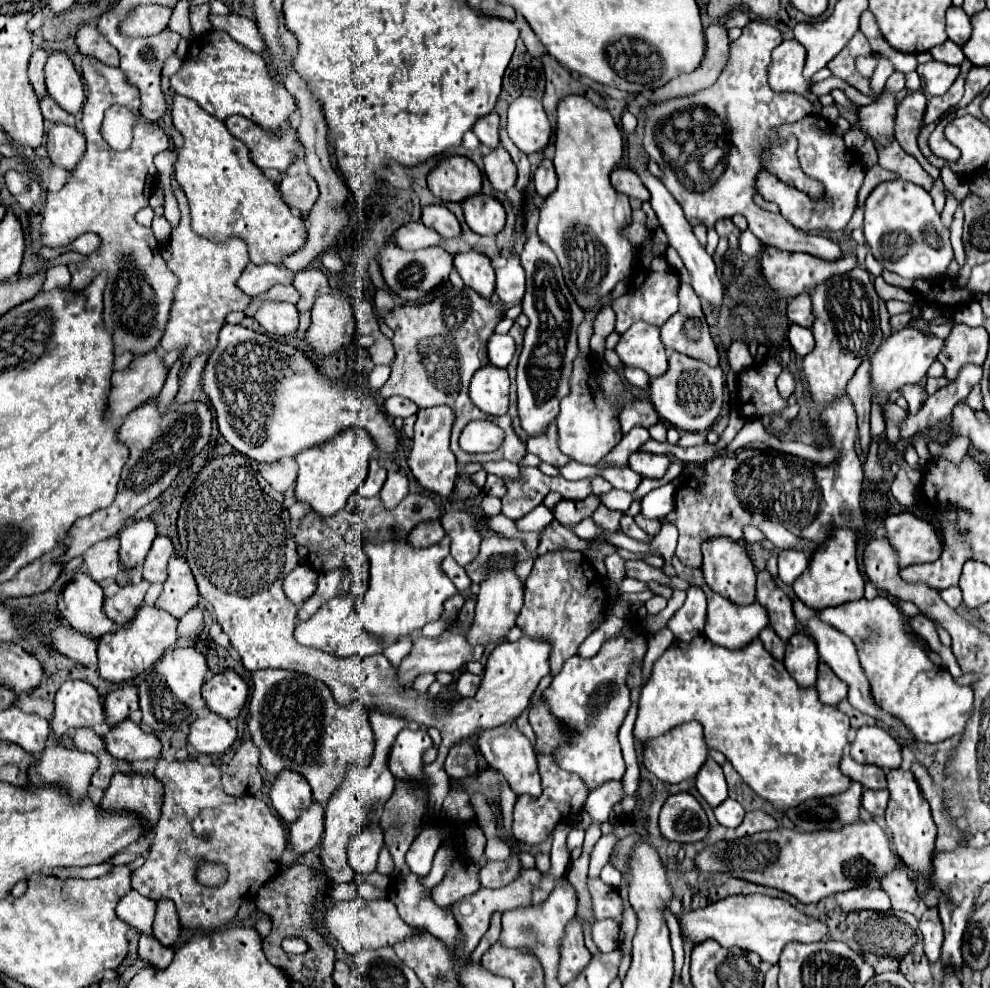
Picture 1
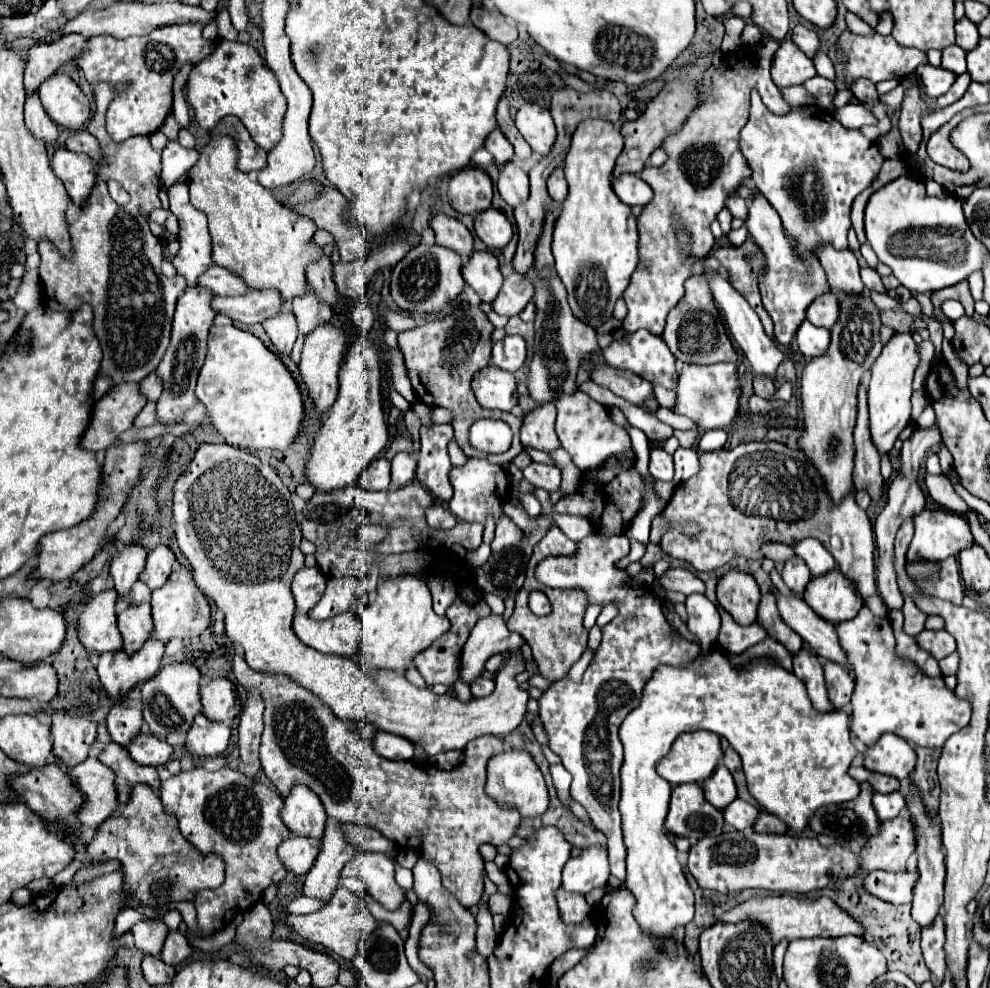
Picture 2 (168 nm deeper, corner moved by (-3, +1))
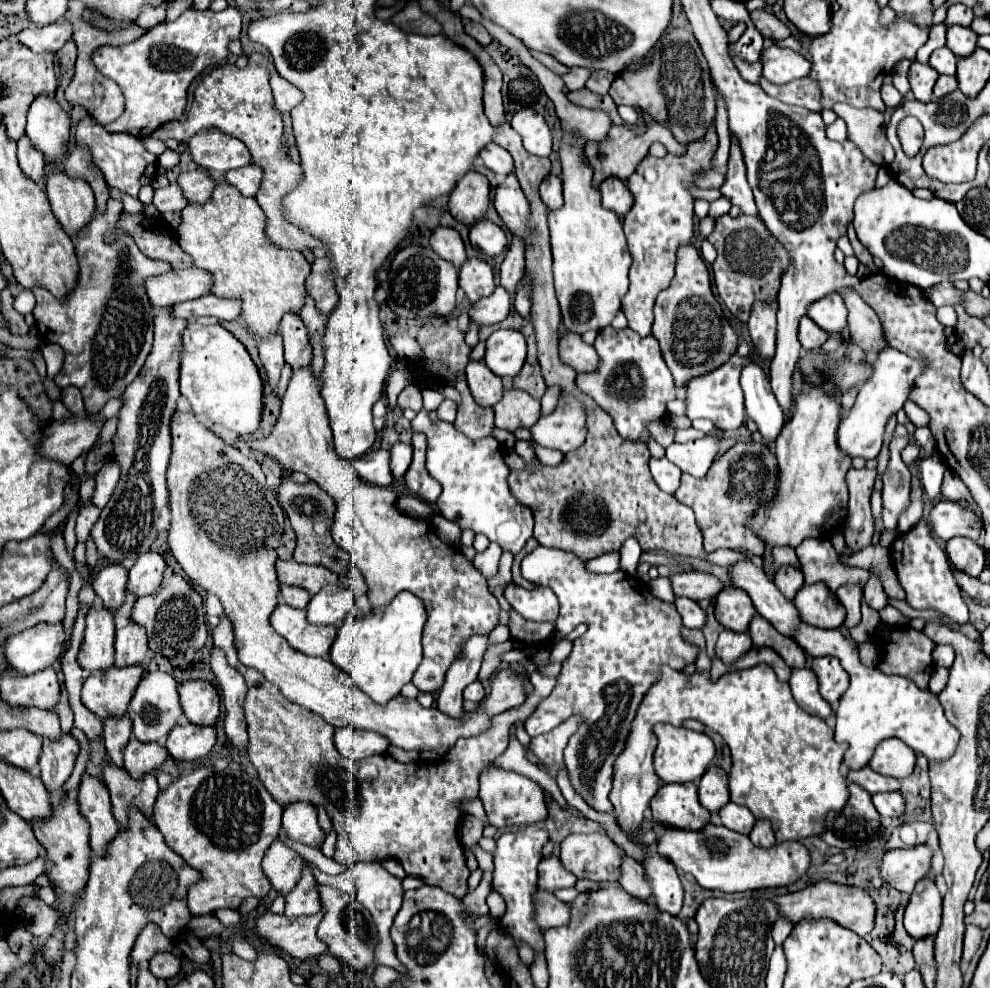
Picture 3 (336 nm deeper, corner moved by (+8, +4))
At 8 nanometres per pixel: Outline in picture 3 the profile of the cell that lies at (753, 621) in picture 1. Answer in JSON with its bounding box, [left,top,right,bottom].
[716,631,752,667]

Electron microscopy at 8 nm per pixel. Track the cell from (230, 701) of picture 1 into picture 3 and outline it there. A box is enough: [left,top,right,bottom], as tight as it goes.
[178,681,220,725]

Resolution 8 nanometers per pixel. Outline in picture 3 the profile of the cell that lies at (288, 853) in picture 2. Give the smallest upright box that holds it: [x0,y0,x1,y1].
[262,839,304,895]

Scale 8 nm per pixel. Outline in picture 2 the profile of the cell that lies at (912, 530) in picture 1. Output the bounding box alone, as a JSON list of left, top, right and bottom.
[907,510,973,560]

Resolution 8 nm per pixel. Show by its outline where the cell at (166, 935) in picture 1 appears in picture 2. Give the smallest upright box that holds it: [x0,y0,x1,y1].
[161,930,193,964]

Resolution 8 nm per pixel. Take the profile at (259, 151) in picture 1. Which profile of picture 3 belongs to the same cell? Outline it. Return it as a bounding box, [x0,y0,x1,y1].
[188,129,250,173]

